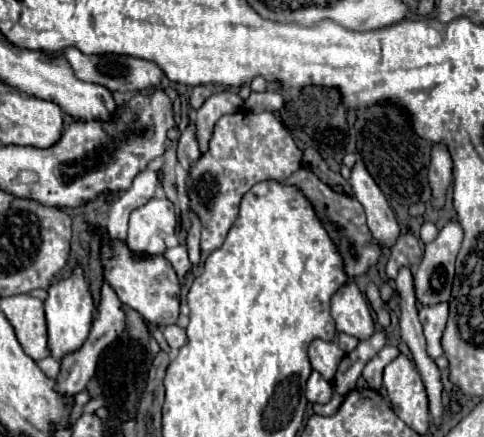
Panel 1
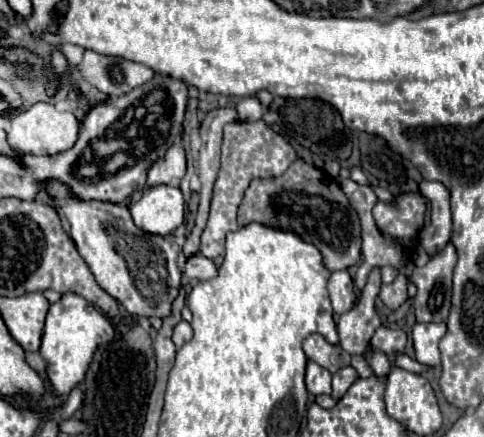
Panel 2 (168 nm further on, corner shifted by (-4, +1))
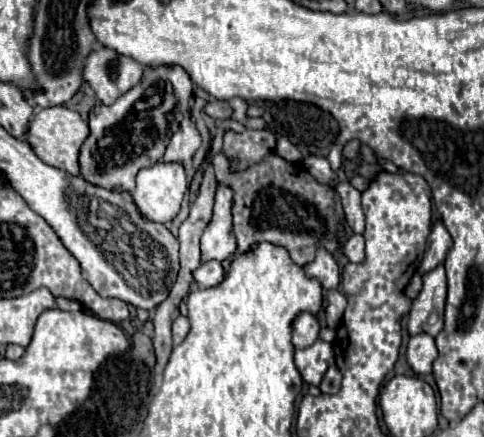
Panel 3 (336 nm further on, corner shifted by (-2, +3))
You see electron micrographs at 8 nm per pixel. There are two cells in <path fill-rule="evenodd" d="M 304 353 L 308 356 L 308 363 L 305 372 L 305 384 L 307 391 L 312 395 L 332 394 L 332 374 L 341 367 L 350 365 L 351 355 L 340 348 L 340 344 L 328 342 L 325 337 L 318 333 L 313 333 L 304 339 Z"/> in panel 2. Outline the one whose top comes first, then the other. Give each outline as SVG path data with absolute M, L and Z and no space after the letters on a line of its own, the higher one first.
M318 333L306 337L303 348L308 360L314 361L324 369L328 369L330 374L336 373L341 367L350 365L351 355L344 352L340 348L340 344L330 343Z
M308 360L305 372L305 384L307 391L312 395L332 394L332 374L328 369Z

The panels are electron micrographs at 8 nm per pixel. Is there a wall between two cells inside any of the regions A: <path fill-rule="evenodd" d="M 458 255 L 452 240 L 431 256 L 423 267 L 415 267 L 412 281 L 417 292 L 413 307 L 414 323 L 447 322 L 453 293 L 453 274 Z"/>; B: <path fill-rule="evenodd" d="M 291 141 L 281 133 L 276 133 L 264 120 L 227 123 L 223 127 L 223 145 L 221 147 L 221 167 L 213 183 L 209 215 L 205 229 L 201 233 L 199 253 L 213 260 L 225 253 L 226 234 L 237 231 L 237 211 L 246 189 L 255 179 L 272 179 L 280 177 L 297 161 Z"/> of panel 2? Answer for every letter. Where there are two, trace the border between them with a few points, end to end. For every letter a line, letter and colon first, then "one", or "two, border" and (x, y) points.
A: one
B: one

